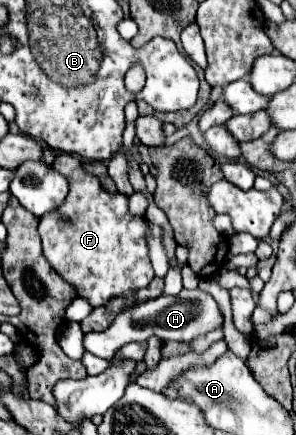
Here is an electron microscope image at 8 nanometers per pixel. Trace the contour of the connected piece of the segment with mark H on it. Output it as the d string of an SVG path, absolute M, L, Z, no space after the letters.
M182 289L180 295L170 297L170 295L160 295L156 299L150 301L142 301L138 305L132 305L130 309L124 309L122 313L118 313L118 317L114 319L114 325L110 325L106 331L100 333L86 333L84 337L84 347L86 351L90 351L96 357L102 359L112 359L114 353L128 343L144 343L148 341L152 335L158 337L160 341L192 341L198 335L204 335L216 327L222 327L222 313L216 305L216 301L200 291L188 291Z

